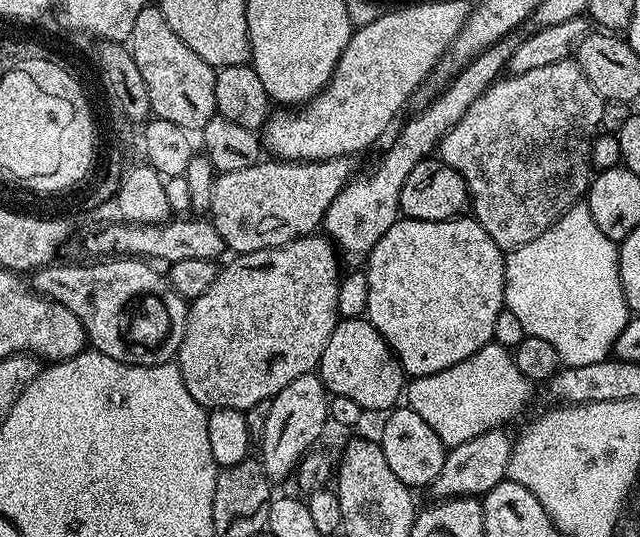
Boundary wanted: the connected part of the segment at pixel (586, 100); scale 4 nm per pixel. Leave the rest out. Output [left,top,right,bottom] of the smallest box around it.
[439,59,607,251]

